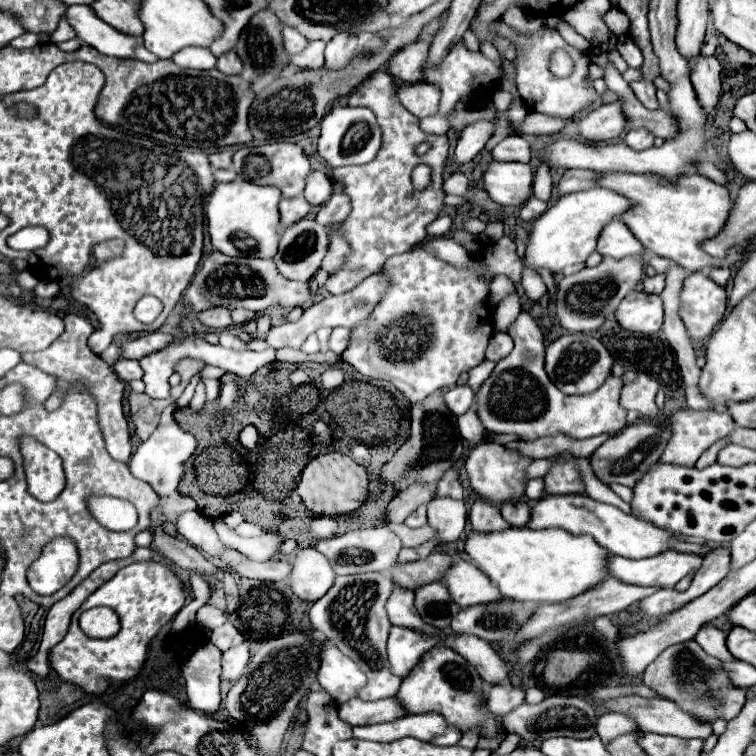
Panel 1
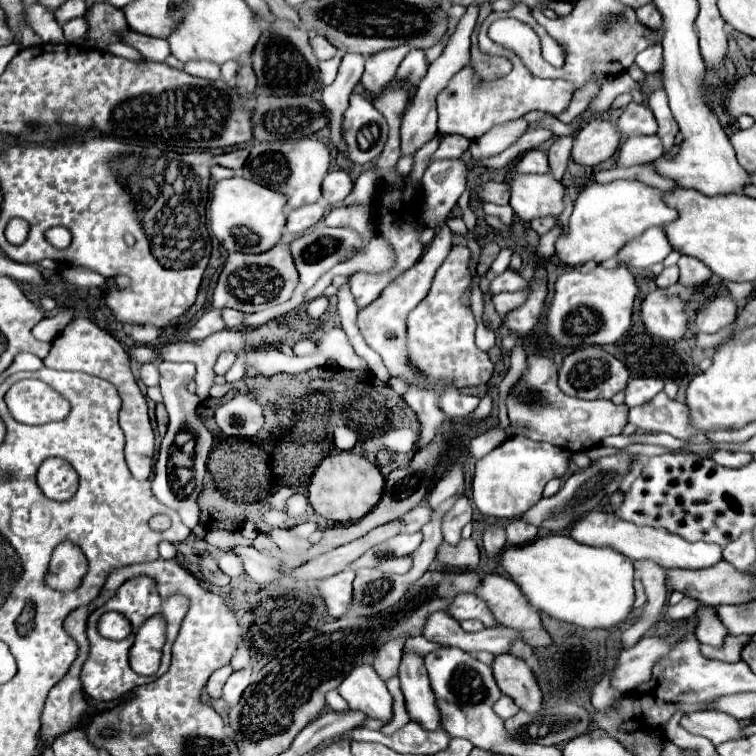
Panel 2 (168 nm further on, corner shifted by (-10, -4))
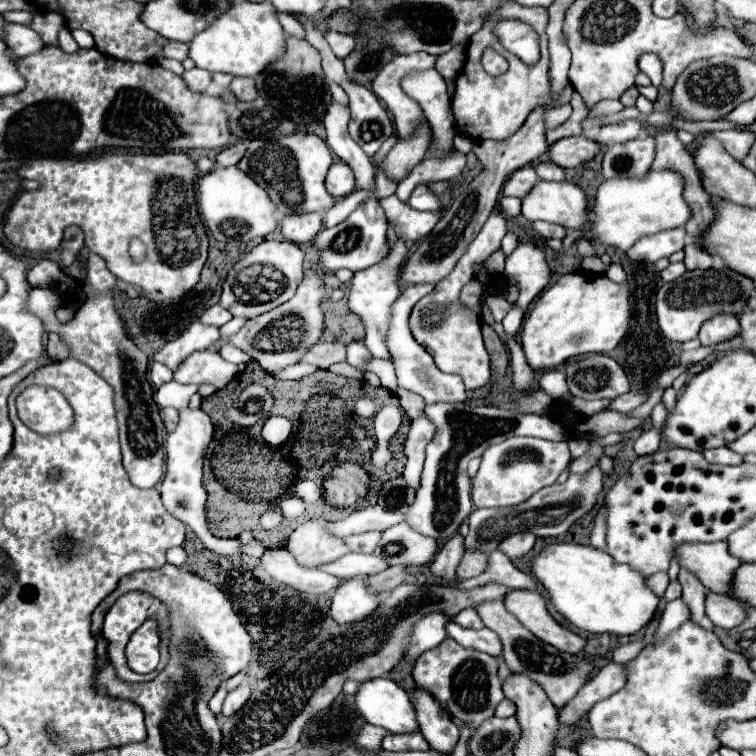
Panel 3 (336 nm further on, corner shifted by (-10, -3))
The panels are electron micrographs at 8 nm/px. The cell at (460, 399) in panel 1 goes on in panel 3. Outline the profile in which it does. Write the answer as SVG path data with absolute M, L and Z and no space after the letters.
M422 283L422 285L410 285L404 289L404 293L400 293L400 297L392 305L392 321L390 321L390 327L388 327L384 341L386 341L386 347L392 355L392 363L394 363L400 387L418 393L426 401L426 405L430 405L430 403L464 403L464 401L468 401L468 397L466 397L466 389L464 389L462 379L458 375L442 373L434 365L434 361L426 353L426 349L416 343L416 339L412 337L410 327L408 327L412 307L416 305L416 301L420 301L424 295L428 295L432 289L434 289L432 283Z

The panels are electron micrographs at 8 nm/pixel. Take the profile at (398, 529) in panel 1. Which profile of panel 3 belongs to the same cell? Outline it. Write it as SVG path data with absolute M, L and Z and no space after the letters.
M466 549L464 551L464 557L456 569L456 575L460 579L468 579L468 577L474 577L474 575L480 575L480 571L484 571L484 563L486 563L486 553L482 551L476 551L476 549Z

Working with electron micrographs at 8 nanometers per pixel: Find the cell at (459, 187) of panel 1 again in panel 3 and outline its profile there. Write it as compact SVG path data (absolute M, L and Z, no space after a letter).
M526 165L526 167L522 167L510 175L510 179L504 183L502 195L522 199L532 189L532 183L536 183L536 181L538 181L536 171L532 171L532 165Z

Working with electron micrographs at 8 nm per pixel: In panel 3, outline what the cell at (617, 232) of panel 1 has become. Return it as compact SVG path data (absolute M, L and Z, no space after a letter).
M682 227L668 229L668 231L648 235L648 237L636 241L626 255L630 261L656 263L660 257L670 257L672 253L680 251L684 245L686 245L686 231Z

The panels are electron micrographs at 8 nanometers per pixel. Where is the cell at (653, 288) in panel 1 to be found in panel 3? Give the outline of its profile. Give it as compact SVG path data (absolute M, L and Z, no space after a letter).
M670 263L664 271L662 271L662 281L676 281L680 275L684 275L684 271L686 271L686 267L684 267L684 263Z

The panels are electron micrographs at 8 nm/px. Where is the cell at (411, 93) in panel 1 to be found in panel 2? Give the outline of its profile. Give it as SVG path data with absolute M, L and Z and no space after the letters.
M518 2L512 10L508 12L492 12L480 26L480 32L478 32L478 48L484 52L484 54L490 54L490 56L510 56L510 62L512 62L512 72L508 76L504 76L502 80L492 80L492 82L484 82L484 80L476 80L474 78L474 70L472 68L462 68L450 82L448 86L438 94L438 130L444 132L444 134L460 134L460 136L466 136L468 140L478 140L480 136L484 136L492 126L498 126L498 124L504 124L504 122L510 122L510 120L516 120L516 118L522 118L524 114L532 112L532 110L544 110L544 112L550 112L554 116L558 116L562 110L566 110L566 106L570 104L570 98L574 94L574 86L568 82L568 80L542 80L542 78L536 78L532 76L532 72L522 64L522 60L514 54L514 52L508 52L506 48L498 46L498 44L492 44L492 40L488 38L488 26L498 20L498 18L504 18L504 16L512 16L512 18L518 18L526 24L530 24L536 34L540 36L540 40L544 42L544 58L554 64L556 62L556 56L562 58L562 52L560 52L560 46L548 36L548 32L544 32L544 28L536 22L536 18L532 16L532 8Z

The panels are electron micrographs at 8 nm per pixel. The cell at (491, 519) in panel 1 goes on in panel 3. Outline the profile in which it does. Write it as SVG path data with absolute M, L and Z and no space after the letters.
M494 549L488 553L488 567L484 573L480 573L474 579L460 581L458 587L472 589L484 583L500 583L500 585L506 585L508 589L534 589L536 587L534 579L528 573L520 571L500 549Z

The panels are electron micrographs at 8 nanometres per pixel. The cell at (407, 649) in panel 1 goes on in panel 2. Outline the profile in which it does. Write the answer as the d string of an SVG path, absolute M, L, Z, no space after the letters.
M412 652L402 656L400 684L410 720L416 720L418 724L422 724L422 728L428 730L440 728L440 712L436 712L436 696L432 696L422 656Z

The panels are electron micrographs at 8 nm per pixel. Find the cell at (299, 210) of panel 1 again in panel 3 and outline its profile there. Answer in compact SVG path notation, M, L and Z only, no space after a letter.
M298 213L282 219L282 235L292 243L308 243L322 229L322 215L314 213Z

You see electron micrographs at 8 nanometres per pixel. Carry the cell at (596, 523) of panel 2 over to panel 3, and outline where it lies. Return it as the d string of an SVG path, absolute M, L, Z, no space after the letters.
M726 541L718 543L680 543L674 547L674 557L682 569L692 571L714 593L728 593L734 571L740 559L732 559Z

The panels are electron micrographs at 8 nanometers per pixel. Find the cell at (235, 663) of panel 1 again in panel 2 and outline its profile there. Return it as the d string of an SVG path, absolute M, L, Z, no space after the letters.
M246 670L234 672L234 674L228 678L226 686L224 686L222 700L224 700L228 706L234 706L234 704L240 700L240 696L242 696L242 692L246 690L248 684L250 684L250 676L248 676Z

